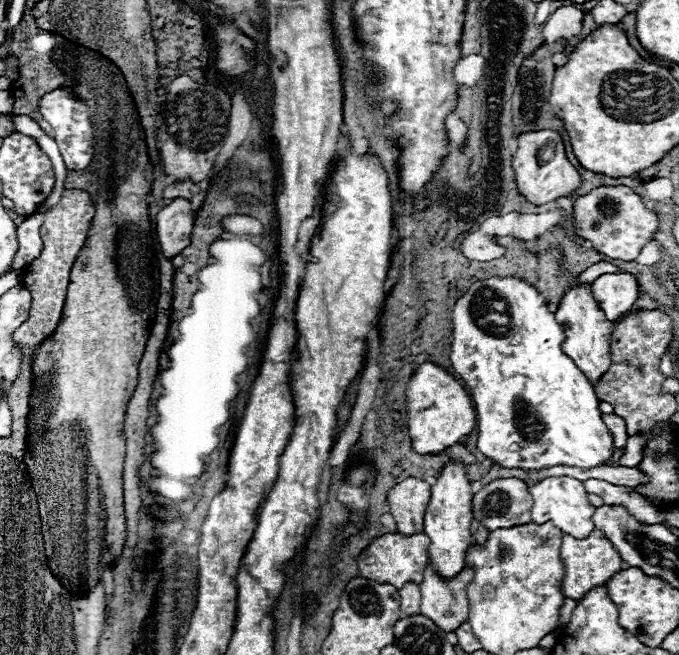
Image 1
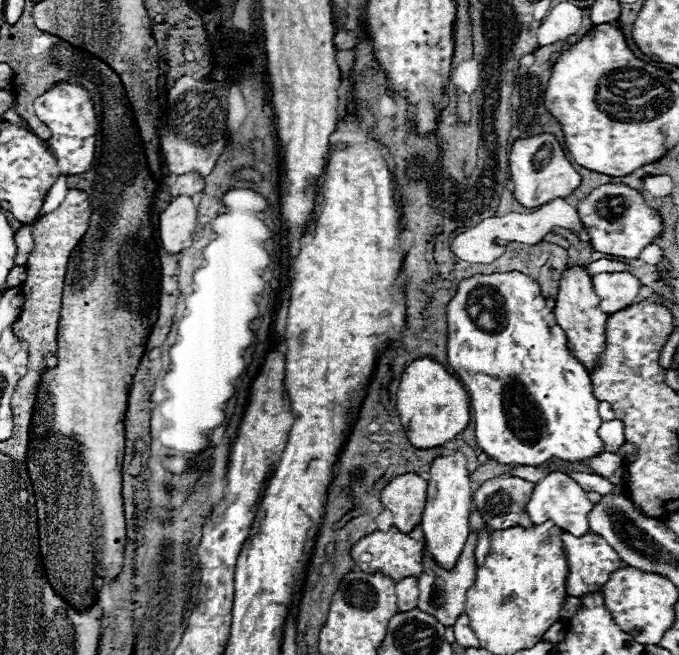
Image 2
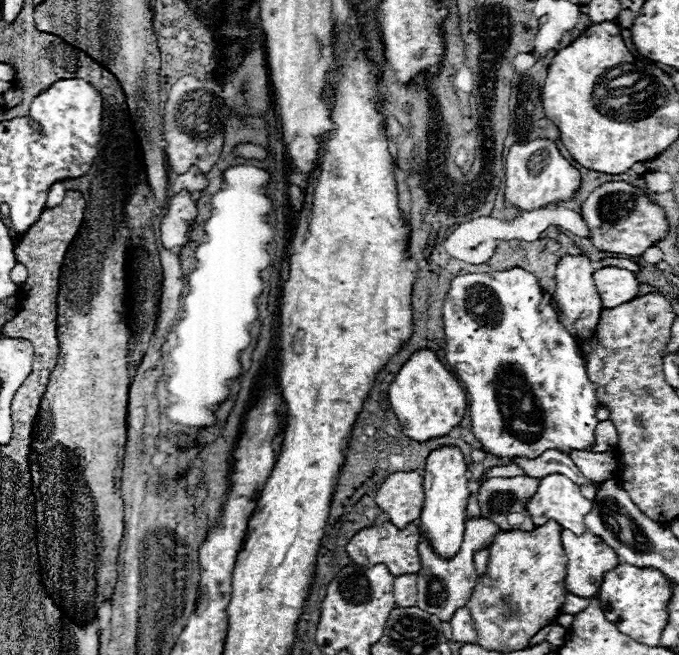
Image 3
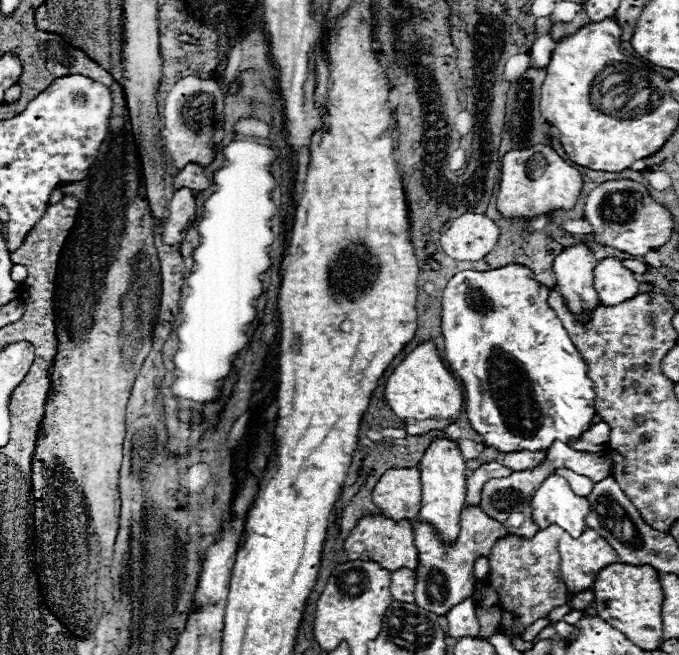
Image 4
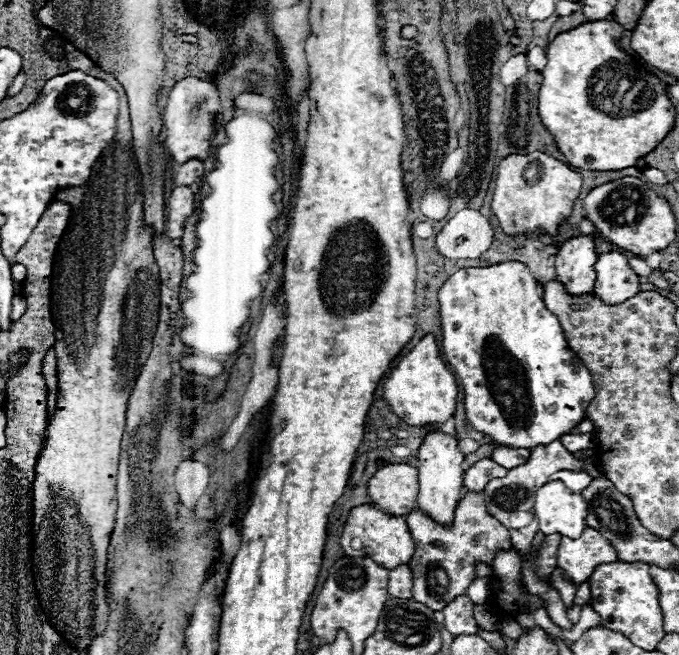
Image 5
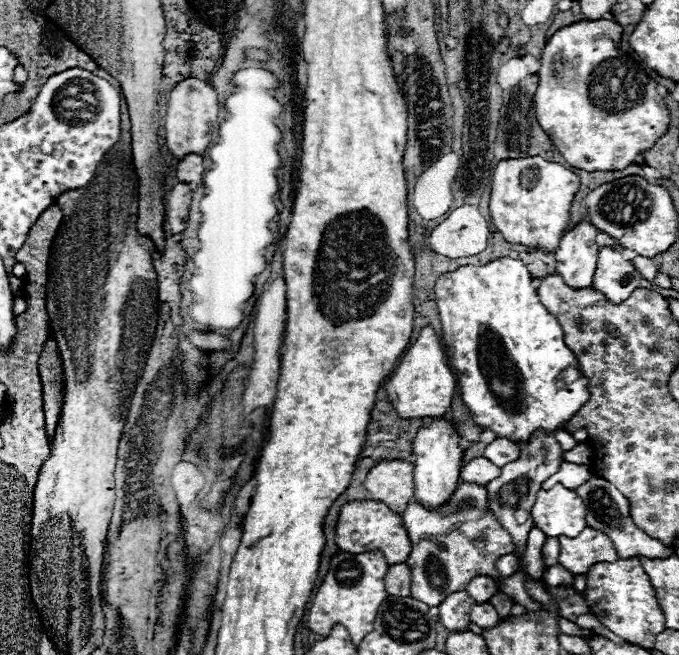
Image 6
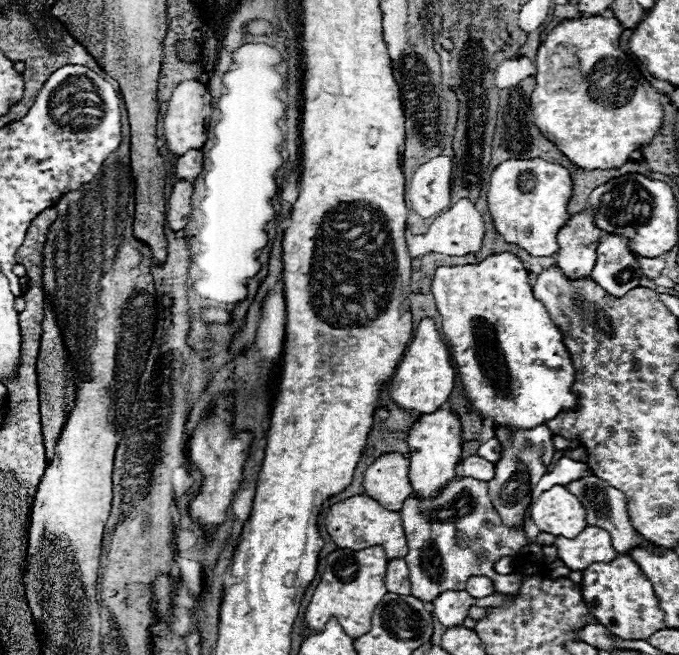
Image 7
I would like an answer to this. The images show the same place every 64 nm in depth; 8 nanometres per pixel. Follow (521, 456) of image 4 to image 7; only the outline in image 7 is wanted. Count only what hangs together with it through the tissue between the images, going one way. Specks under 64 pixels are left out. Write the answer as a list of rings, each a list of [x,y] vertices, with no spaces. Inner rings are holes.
[[[490,438],[490,440],[482,442],[480,448],[478,448],[478,456],[486,458],[488,462],[494,464],[500,458],[500,444],[498,444],[498,440],[496,438]]]

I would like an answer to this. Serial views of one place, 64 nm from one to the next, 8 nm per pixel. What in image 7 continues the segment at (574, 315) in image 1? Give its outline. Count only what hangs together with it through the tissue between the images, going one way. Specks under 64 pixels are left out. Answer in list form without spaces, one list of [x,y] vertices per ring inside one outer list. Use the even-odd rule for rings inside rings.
[[[580,210],[578,214],[570,216],[568,222],[558,230],[558,246],[560,246],[560,250],[556,252],[556,264],[564,270],[566,276],[570,276],[570,278],[588,276],[588,272],[596,264],[596,248],[598,248],[600,234],[602,234],[602,230],[596,228],[590,210]]]

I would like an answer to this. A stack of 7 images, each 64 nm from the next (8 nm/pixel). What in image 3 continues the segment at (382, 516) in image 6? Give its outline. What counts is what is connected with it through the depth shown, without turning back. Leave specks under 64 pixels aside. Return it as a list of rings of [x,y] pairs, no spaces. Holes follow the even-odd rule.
[[[392,522],[374,524],[368,528],[362,528],[352,536],[352,540],[346,544],[346,552],[352,562],[362,564],[370,568],[372,564],[386,564],[386,568],[400,576],[400,572],[420,572],[420,556],[418,556],[418,542],[420,542],[420,528],[416,524],[410,524],[406,528],[396,528]]]

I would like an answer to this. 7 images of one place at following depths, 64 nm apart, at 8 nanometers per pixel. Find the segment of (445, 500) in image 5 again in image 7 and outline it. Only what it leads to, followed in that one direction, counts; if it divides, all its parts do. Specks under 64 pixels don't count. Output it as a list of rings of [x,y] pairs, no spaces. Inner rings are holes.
[[[438,408],[432,414],[422,414],[408,432],[408,448],[410,448],[410,468],[408,478],[412,484],[412,490],[420,496],[432,496],[436,490],[440,490],[448,480],[456,476],[456,464],[460,462],[462,454],[462,424],[458,420],[458,414],[452,410]]]

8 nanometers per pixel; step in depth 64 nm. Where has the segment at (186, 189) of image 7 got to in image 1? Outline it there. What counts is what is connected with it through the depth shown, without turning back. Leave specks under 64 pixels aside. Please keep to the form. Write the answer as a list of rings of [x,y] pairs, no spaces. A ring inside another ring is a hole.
[[[184,198],[172,200],[156,216],[156,232],[166,258],[178,256],[180,250],[190,246],[194,232],[192,204]]]

